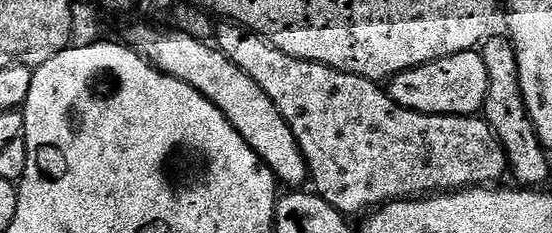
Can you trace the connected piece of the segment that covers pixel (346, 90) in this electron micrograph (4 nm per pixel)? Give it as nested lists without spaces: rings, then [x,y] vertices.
[[[229,20],[217,24],[218,49],[228,56],[228,60],[232,60],[232,64],[236,64],[236,68],[248,72],[248,76],[252,76],[252,80],[256,80],[256,84],[268,92],[268,100],[280,108],[280,116],[284,116],[288,128],[292,128],[292,136],[296,136],[300,144],[313,193],[328,200],[328,204],[332,204],[332,208],[341,214],[365,215],[388,202],[417,200],[439,192],[486,188],[501,183],[498,181],[507,177],[506,154],[485,117],[421,114],[397,106],[389,93],[371,78],[361,78],[343,70],[334,70],[331,66],[322,66],[318,62],[305,62],[288,56],[248,27]]]

